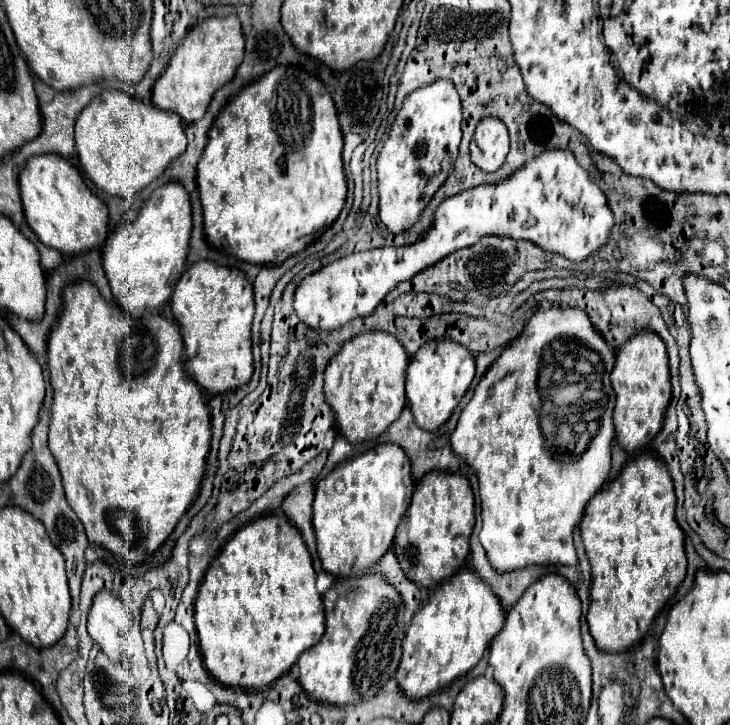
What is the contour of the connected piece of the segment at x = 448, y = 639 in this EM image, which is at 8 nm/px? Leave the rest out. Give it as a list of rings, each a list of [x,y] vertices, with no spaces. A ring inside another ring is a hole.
[[[462,567],[448,583],[434,587],[424,605],[414,613],[402,643],[398,683],[406,697],[426,697],[478,665],[492,637],[502,631],[506,611],[500,597],[484,583],[474,569]]]

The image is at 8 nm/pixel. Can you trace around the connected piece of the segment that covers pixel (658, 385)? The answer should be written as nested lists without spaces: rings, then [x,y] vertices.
[[[640,331],[640,335],[634,335],[628,343],[624,343],[624,347],[616,351],[612,387],[616,391],[614,407],[616,441],[628,453],[636,453],[642,447],[646,447],[660,431],[666,407],[672,397],[666,345],[654,331]]]

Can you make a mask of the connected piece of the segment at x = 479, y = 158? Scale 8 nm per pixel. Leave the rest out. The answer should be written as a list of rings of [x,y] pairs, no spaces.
[[[486,117],[476,125],[470,143],[472,163],[482,171],[496,171],[508,155],[508,131],[498,117]]]

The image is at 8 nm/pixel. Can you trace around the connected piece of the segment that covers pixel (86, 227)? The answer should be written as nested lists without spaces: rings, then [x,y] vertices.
[[[38,155],[28,159],[28,163],[24,163],[24,171],[20,171],[20,197],[24,203],[24,215],[26,221],[30,225],[30,229],[38,235],[38,239],[52,249],[58,249],[66,255],[74,255],[74,253],[84,253],[90,251],[94,247],[102,247],[108,235],[108,211],[104,207],[104,203],[92,195],[92,191],[86,187],[82,173],[62,155]]]

